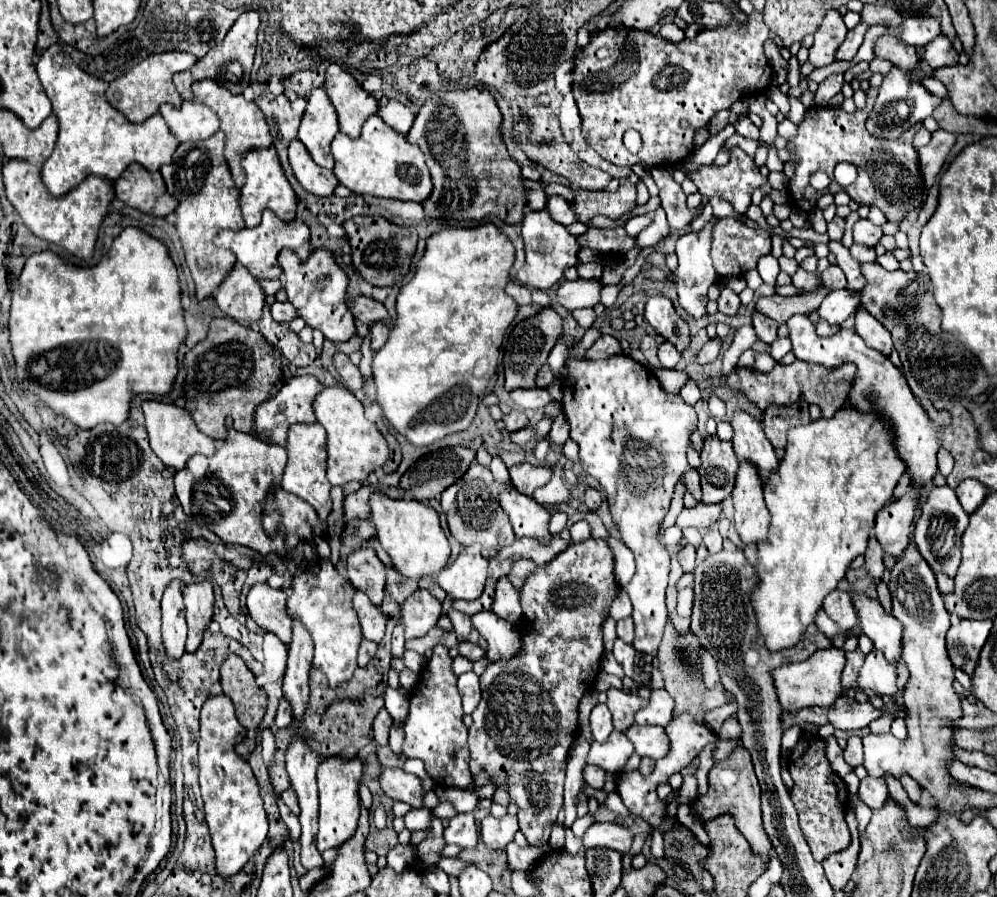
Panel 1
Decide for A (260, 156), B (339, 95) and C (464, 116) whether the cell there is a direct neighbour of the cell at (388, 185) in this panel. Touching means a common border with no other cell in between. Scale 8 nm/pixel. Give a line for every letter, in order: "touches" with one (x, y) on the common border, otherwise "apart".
A: apart
B: touches (360, 131)
C: touches (425, 163)

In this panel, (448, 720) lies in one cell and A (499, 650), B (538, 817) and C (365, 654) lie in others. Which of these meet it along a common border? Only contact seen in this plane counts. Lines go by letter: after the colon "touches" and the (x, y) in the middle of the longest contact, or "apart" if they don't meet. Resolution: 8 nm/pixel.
A: apart
B: touches (469, 757)
C: apart

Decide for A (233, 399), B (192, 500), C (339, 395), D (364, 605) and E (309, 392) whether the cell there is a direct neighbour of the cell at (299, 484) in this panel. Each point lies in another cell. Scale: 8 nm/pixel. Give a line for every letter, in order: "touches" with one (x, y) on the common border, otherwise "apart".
A: apart
B: touches (285, 466)
C: touches (326, 452)
D: apart
E: touches (292, 425)

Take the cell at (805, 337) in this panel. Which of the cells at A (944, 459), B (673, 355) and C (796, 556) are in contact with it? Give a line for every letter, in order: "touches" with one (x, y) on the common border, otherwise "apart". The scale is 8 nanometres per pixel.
A: touches (936, 458)
B: apart
C: touches (890, 428)

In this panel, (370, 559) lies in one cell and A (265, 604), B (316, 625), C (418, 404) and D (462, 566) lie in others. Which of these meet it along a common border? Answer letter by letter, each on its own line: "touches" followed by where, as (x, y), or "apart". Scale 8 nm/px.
A: apart
B: touches (350, 581)
C: apart
D: apart

